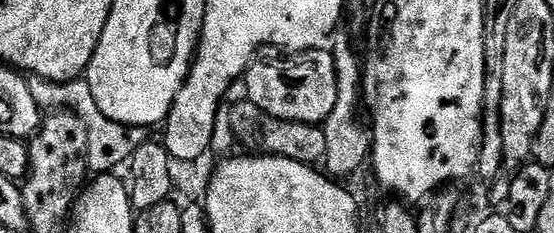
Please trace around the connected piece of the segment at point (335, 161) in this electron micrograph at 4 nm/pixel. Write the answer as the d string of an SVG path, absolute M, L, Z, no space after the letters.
M340 36L333 41L333 44L335 44L332 44L334 65L338 75L338 97L336 98L336 106L332 110L332 114L324 121L324 131L326 134L324 164L331 168L329 171L335 177L343 178L342 176L348 175L349 172L356 171L365 160L367 163L368 157L372 152L372 140L368 135L367 129L365 132L358 125L358 112L354 109L357 104L360 104L360 89L362 87L364 68L360 63L359 53L358 56L354 53L354 48L350 45L349 38Z

